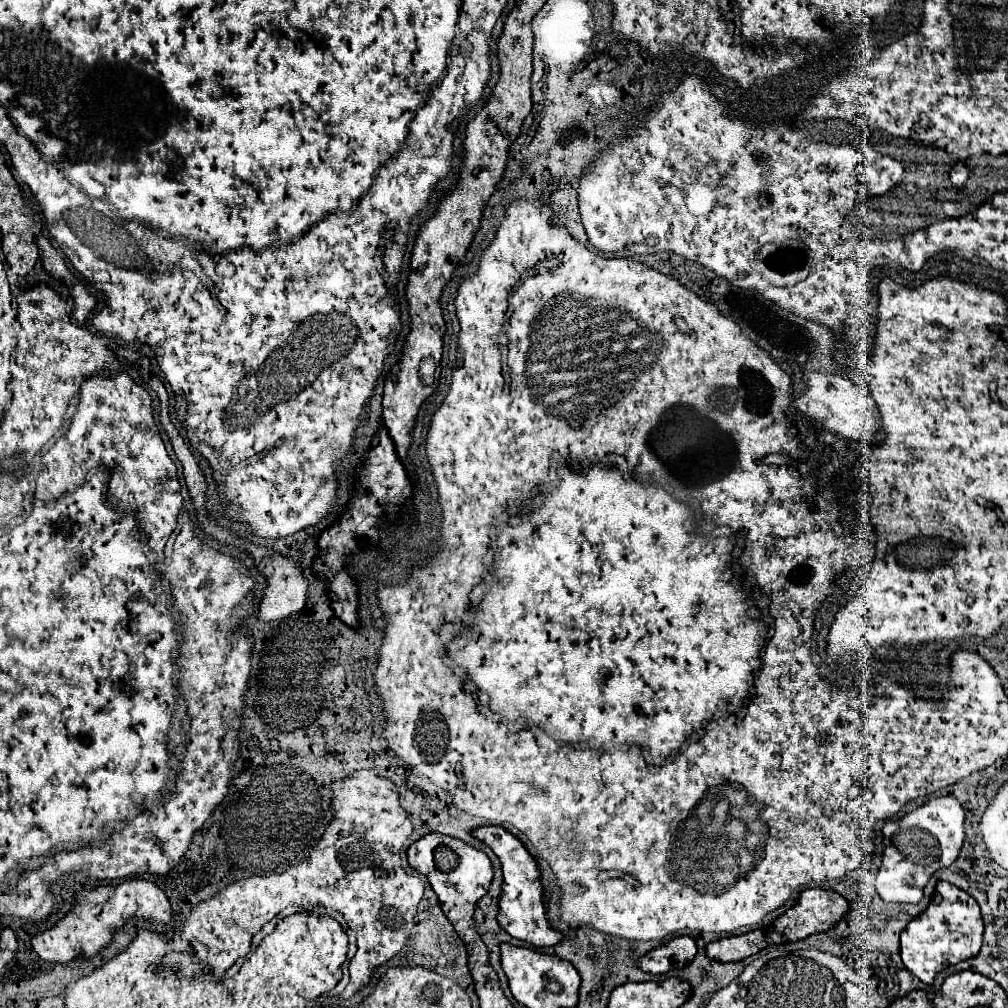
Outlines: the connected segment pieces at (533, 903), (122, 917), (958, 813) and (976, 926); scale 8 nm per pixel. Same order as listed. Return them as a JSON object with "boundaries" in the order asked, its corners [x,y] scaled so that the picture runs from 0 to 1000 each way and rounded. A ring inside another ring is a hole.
{"boundaries":[[[[493,818],[475,820],[469,824],[469,830],[479,834],[489,842],[489,846],[497,852],[499,858],[499,886],[495,890],[495,918],[511,932],[519,932],[523,936],[529,936],[533,939],[547,939],[553,938],[561,928],[545,918],[543,902],[539,896],[539,878],[537,878],[537,864],[531,856],[531,852],[525,848],[525,844],[519,840],[519,836],[509,830],[505,824]]],[[[124,874],[118,878],[104,878],[94,880],[92,884],[80,884],[76,888],[74,902],[66,906],[55,920],[45,926],[39,926],[31,932],[35,945],[47,955],[61,955],[66,957],[74,949],[94,949],[102,939],[108,938],[112,926],[120,922],[128,912],[138,910],[154,916],[166,918],[170,914],[170,898],[166,888],[150,874]],[[88,894],[88,896],[82,896]]],[[[947,791],[924,793],[916,801],[900,807],[888,816],[876,820],[876,856],[864,878],[880,896],[910,898],[916,892],[916,880],[930,862],[941,860],[955,838],[957,805]]],[[[932,874],[922,900],[894,926],[894,951],[910,971],[924,977],[932,963],[967,949],[973,941],[973,932],[975,912],[969,894],[955,882]]]]}

